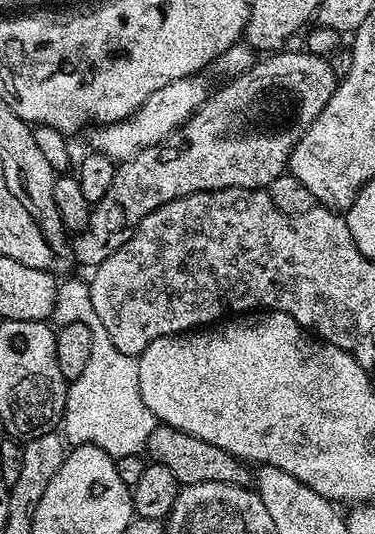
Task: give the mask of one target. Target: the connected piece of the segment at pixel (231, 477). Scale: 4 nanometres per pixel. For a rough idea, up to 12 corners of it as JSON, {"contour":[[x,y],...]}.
{"contour":[[155,425],[145,453],[182,486],[249,487],[243,459],[180,428]]}

